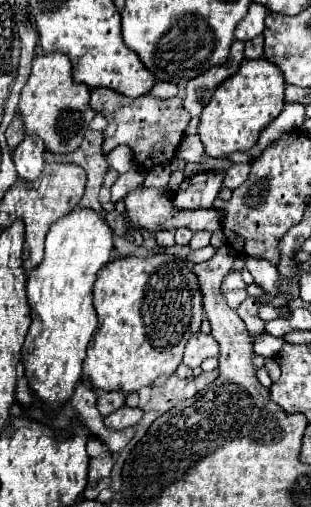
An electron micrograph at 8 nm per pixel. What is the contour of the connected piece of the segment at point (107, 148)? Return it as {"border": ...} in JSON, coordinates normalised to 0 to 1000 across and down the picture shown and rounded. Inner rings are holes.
{"border":[[[302,174],[289,185],[289,209],[302,209],[309,221],[334,225],[347,233],[347,245],[373,249],[373,260],[334,260],[334,300],[360,300],[373,288],[412,284],[431,300],[437,323],[450,323],[463,335],[534,323],[559,312],[559,300],[611,241],[611,221],[592,217],[579,189],[540,197],[514,197],[482,185],[463,185],[450,193],[405,193],[392,185],[367,185],[367,178]]]}

